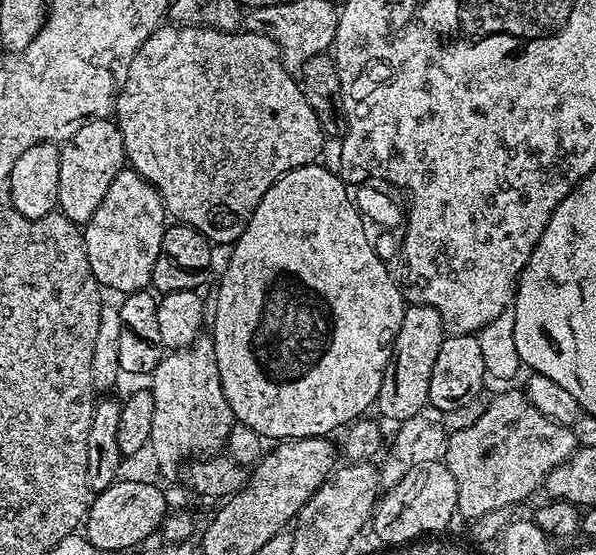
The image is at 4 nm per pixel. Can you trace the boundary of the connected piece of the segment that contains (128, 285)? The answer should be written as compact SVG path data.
M129 169L117 175L112 185L108 185L108 193L104 193L100 209L92 213L82 233L88 265L92 265L92 273L103 288L129 293L150 287L152 265L156 265L164 253L162 238L166 239L168 235L166 219L166 206L162 204L158 190L147 179Z

